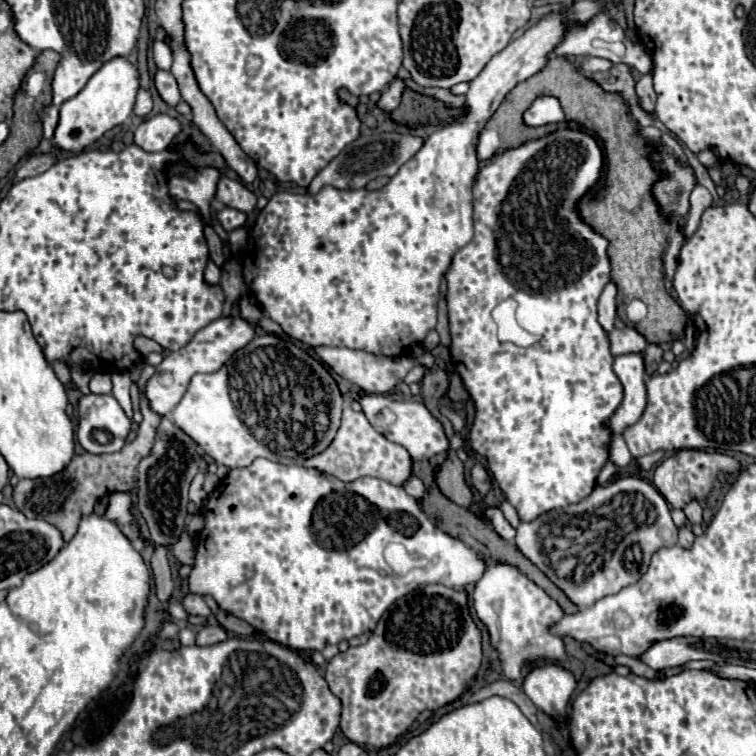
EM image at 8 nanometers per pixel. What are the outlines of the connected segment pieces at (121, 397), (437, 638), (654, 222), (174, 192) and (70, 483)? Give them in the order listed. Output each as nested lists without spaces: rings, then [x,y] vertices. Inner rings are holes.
[[[114,372],[114,374],[112,374],[112,394],[114,394],[114,398],[120,402],[122,410],[126,412],[126,416],[128,416],[130,422],[132,422],[132,430],[136,432],[136,430],[138,430],[138,424],[136,424],[134,418],[132,418],[132,404],[130,404],[130,394],[128,394],[130,384],[132,384],[132,380],[128,378],[126,372]]]
[[[428,584],[396,600],[366,644],[338,652],[326,664],[326,682],[342,700],[340,728],[346,738],[384,748],[402,736],[420,712],[460,698],[480,666],[482,632],[470,614],[466,590]],[[452,634],[462,634],[454,646]]]
[[[560,56],[550,58],[544,70],[516,84],[500,104],[500,110],[496,110],[494,116],[488,120],[486,128],[496,130],[502,138],[502,146],[498,153],[537,139],[530,136],[534,127],[524,124],[522,114],[538,96],[544,96],[544,94],[560,100],[566,120],[582,124],[588,130],[594,130],[604,142],[608,168],[597,182],[594,196],[592,190],[580,201],[578,214],[594,232],[598,232],[608,240],[608,258],[612,268],[610,278],[618,286],[618,294],[616,294],[618,316],[628,326],[636,328],[652,344],[684,338],[686,312],[670,298],[668,290],[664,288],[664,272],[662,272],[662,252],[666,246],[670,224],[666,224],[664,216],[658,212],[658,206],[656,202],[652,202],[652,194],[650,194],[652,182],[656,182],[660,174],[652,170],[652,164],[646,158],[650,150],[650,142],[644,138],[638,138],[636,122],[630,118],[630,112],[624,106],[622,98],[616,98],[616,94],[604,94],[600,86],[596,86],[594,82],[588,82],[586,76],[578,74],[574,62],[568,62],[566,58],[560,58]],[[598,193],[602,193],[601,199],[595,198]],[[632,298],[640,298],[648,306],[648,316],[638,324],[630,324],[630,320],[626,320],[626,314],[624,314],[624,308],[628,302],[632,302]]]
[[[202,168],[194,180],[188,178],[170,178],[168,188],[170,188],[170,196],[174,200],[190,200],[194,202],[200,212],[204,214],[204,220],[210,222],[210,200],[214,198],[216,192],[216,182],[218,182],[220,172],[216,168]]]
[[[146,364],[146,368],[142,370],[142,376],[138,380],[138,388],[140,388],[140,410],[144,414],[144,420],[142,422],[150,422],[150,424],[140,424],[140,430],[138,430],[138,436],[134,438],[134,442],[126,444],[122,450],[114,452],[114,454],[80,454],[80,456],[74,456],[70,460],[70,464],[50,476],[50,478],[36,478],[36,480],[20,480],[14,490],[12,490],[12,500],[16,504],[16,508],[28,516],[28,518],[42,518],[46,520],[48,524],[56,526],[60,532],[62,532],[62,538],[64,538],[64,544],[68,544],[76,530],[78,530],[78,524],[84,516],[88,516],[90,512],[94,512],[94,506],[100,498],[112,494],[112,492],[128,492],[132,490],[134,486],[134,474],[136,474],[136,468],[140,464],[142,458],[146,458],[152,450],[152,444],[154,444],[154,436],[156,436],[156,430],[158,430],[158,424],[162,420],[160,414],[156,414],[152,408],[150,408],[150,402],[144,394],[144,388],[146,388],[146,382],[150,380],[150,376],[154,374],[154,366]]]

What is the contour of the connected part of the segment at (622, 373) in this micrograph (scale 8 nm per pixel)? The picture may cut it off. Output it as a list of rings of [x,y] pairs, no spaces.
[[[622,354],[614,358],[614,374],[622,382],[624,398],[616,412],[608,420],[612,434],[622,434],[624,428],[638,422],[646,406],[646,386],[644,386],[644,360],[642,354]]]

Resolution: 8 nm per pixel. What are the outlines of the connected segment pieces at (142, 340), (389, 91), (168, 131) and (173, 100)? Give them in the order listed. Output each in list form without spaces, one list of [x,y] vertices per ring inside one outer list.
[[[136,336],[134,338],[134,348],[140,352],[140,356],[148,356],[150,352],[162,352],[162,346],[156,344],[156,342],[152,342],[146,336]]]
[[[396,76],[396,78],[382,90],[380,100],[376,102],[376,106],[378,106],[380,110],[384,110],[384,112],[392,112],[392,110],[396,110],[396,108],[400,106],[400,100],[402,100],[404,86],[406,86],[404,80]]]
[[[158,114],[158,116],[144,120],[136,128],[134,142],[146,152],[162,152],[170,146],[172,138],[178,134],[178,130],[180,130],[178,120],[174,120],[166,114]]]
[[[158,70],[156,76],[154,76],[154,84],[156,84],[156,90],[160,94],[160,98],[168,104],[168,106],[176,106],[182,98],[180,98],[180,90],[176,86],[176,80],[172,78],[170,72],[164,72],[164,70]]]

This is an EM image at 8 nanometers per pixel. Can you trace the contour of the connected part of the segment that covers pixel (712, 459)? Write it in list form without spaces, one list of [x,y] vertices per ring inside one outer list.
[[[678,450],[674,456],[662,460],[656,468],[654,468],[654,478],[652,484],[656,486],[656,490],[664,496],[664,500],[672,506],[672,508],[684,508],[690,500],[698,500],[702,502],[712,486],[714,480],[720,472],[726,474],[736,474],[740,470],[740,462],[728,454],[722,452],[708,452],[708,450]]]

